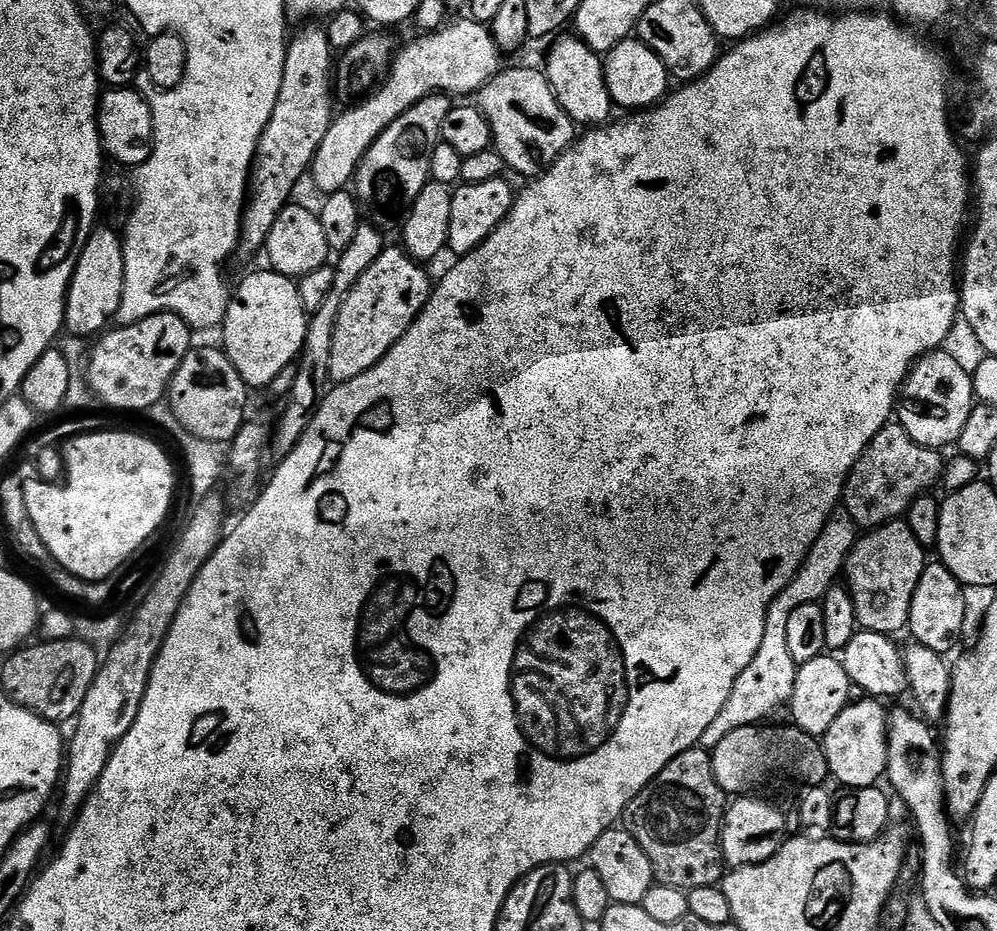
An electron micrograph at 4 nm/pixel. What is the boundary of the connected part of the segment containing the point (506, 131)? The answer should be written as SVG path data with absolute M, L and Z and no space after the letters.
M505 67L478 93L478 107L488 121L491 143L505 165L527 178L535 178L572 147L578 128L562 110L543 71Z

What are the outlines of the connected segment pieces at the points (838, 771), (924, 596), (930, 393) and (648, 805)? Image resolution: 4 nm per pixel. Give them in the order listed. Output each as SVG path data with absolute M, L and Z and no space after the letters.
M860 699L846 705L822 737L829 773L837 776L848 790L879 785L888 771L888 712L879 699Z
M939 562L925 563L922 578L918 578L918 586L914 590L914 598L910 602L907 631L912 632L911 639L917 644L941 654L956 644L960 631L964 628L964 619L968 616L968 604L964 601L965 585L950 574L945 564Z
M944 351L927 352L912 365L912 371L898 389L894 409L898 423L914 442L937 450L944 450L947 444L955 445L959 441L974 406L972 372Z
M703 747L687 748L678 758L669 764L650 781L628 803L622 817L623 823L630 829L632 836L646 850L655 883L671 888L680 888L684 892L693 892L702 886L716 886L726 875L724 854L720 846L720 829L724 827L724 809L726 793L718 786L712 769L712 757Z

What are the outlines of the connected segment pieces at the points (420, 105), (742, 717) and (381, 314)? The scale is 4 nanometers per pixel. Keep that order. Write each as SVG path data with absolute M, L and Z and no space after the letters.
M444 94L422 98L394 121L360 159L354 177L356 203L378 227L399 229L418 194L430 183L430 158L441 143L442 122L446 122L446 114L453 106Z
M844 514L833 515L828 525L820 531L814 546L808 551L808 557L804 559L804 564L796 571L796 577L769 604L762 646L758 646L758 654L754 654L750 666L746 666L738 682L734 682L734 690L730 698L726 698L726 706L722 706L718 718L714 718L710 726L706 726L706 734L702 734L700 739L700 744L705 749L716 748L718 742L722 742L722 738L726 738L726 734L734 730L767 721L764 719L775 708L780 708L783 704L785 707L791 701L798 666L794 658L790 658L790 650L786 646L786 625L790 623L790 614L794 614L798 606L815 604L824 599L826 590L830 590L843 573L844 563L848 561L857 539L858 529L855 522Z
M385 247L374 266L358 278L350 294L342 302L334 326L334 346L330 354L329 377L343 382L358 378L375 366L387 352L406 334L406 330L424 309L432 294L434 280L428 277L423 263L417 262L404 251L403 247Z

